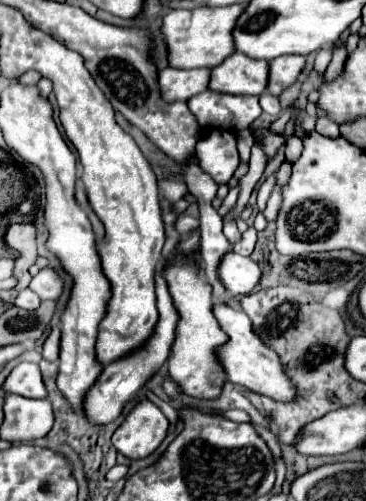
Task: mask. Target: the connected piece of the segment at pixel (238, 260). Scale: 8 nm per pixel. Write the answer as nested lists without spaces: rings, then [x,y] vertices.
[[[229,250],[227,256],[219,262],[219,280],[223,282],[225,290],[231,296],[245,296],[249,294],[261,278],[259,266],[245,256]]]

